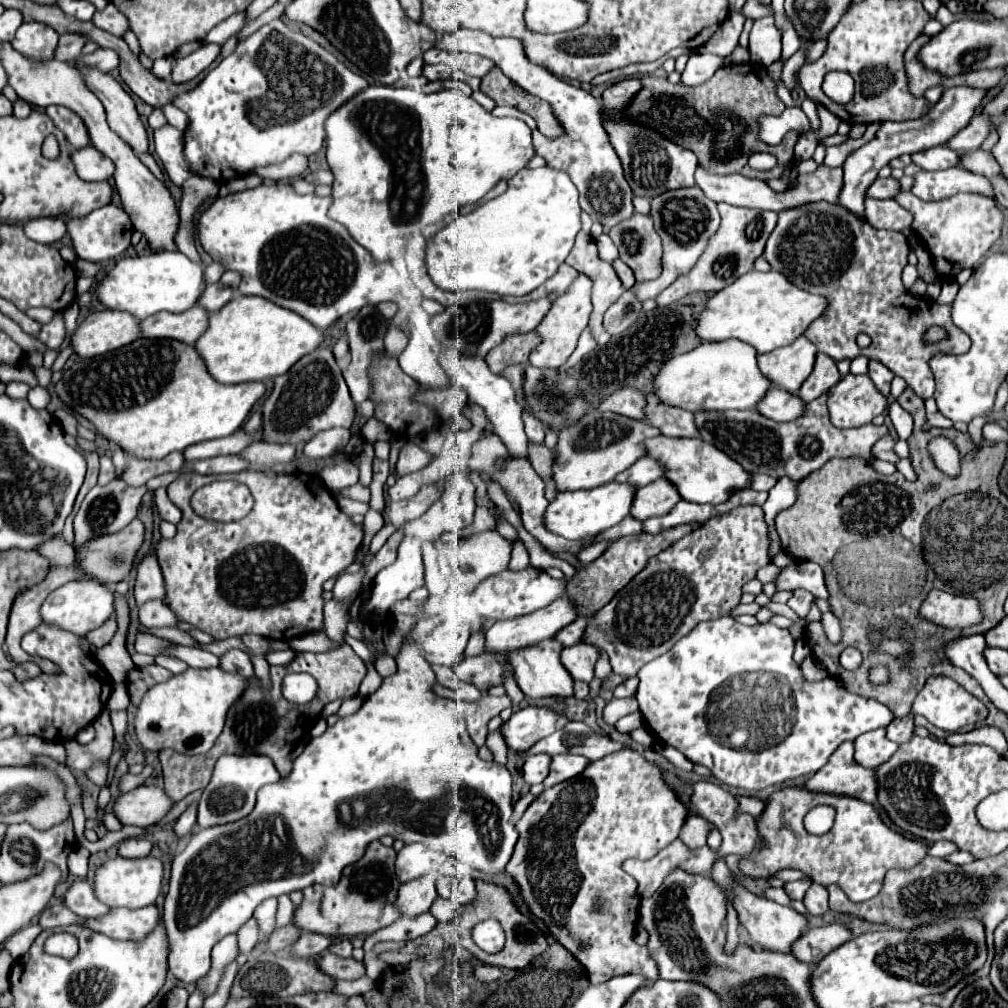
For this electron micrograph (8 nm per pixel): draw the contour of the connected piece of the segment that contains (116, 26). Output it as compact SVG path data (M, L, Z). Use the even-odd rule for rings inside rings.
M109 2L103 10L97 10L97 14L93 14L93 24L105 32L123 36L123 32L129 28L127 18Z

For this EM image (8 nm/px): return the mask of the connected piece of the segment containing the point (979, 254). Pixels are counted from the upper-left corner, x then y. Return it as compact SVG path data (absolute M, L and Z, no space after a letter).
M903 190L903 194L897 194L895 200L913 214L911 230L929 250L931 260L943 278L955 278L961 270L975 268L991 244L1001 238L1003 212L991 198L957 194L941 202L923 202L921 198Z

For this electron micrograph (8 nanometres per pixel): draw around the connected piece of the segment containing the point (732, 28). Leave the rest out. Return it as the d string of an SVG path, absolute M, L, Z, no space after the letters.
M733 12L721 24L721 28L709 38L709 42L699 48L699 52L713 52L713 54L723 56L723 58L729 56L735 50L735 46L737 46L739 34L743 30L743 22L745 22L745 18L741 18L739 12Z

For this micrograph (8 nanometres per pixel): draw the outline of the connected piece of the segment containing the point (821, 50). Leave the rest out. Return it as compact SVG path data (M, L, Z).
M817 40L813 46L809 46L809 48L805 50L805 64L813 64L813 62L817 62L817 60L825 54L825 50L827 50L827 42Z

